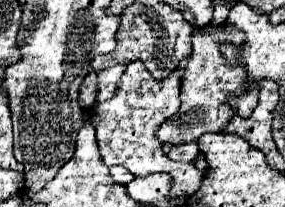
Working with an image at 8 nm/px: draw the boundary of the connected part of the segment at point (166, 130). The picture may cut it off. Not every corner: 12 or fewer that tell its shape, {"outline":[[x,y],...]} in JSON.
{"outline":[[234,26],[196,28],[182,106],[158,130],[164,144],[222,132],[250,78],[218,48],[242,46]]}

